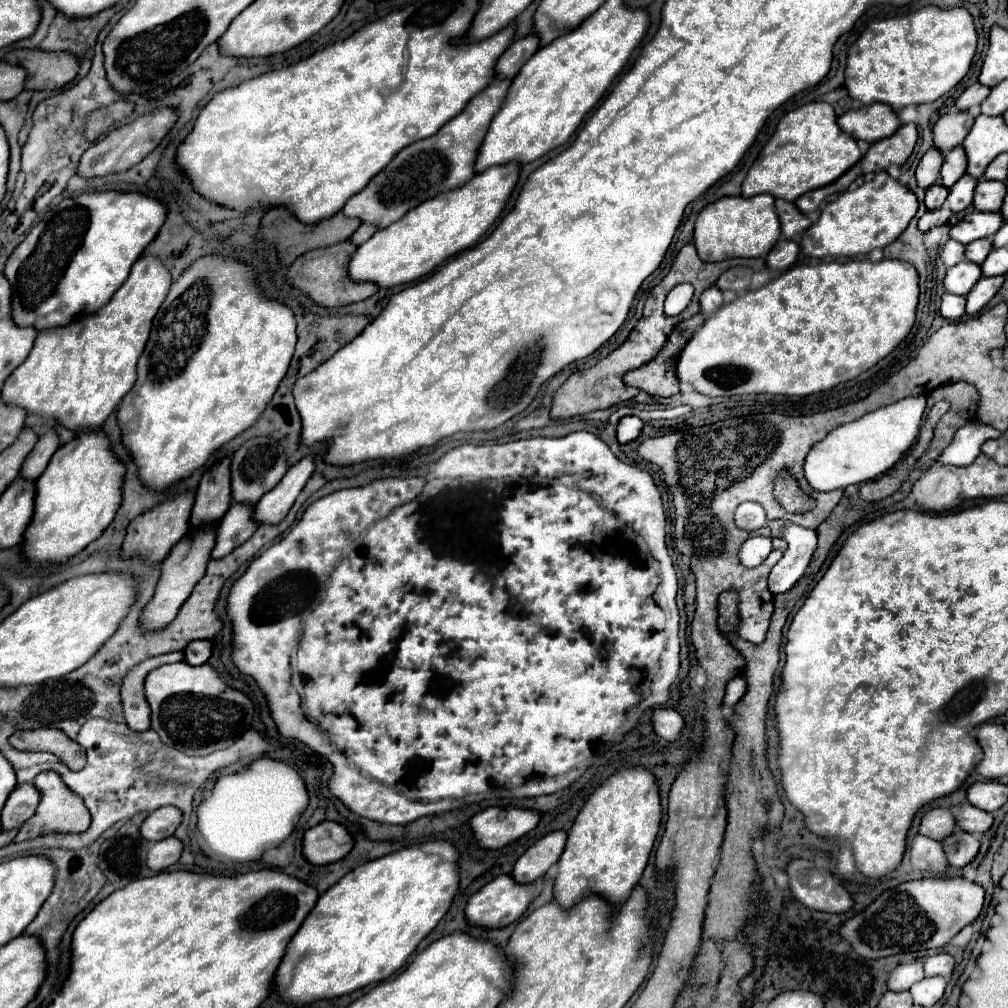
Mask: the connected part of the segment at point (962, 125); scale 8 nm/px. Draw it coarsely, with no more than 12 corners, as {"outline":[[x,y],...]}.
{"outline":[[971,112],[941,116],[933,146],[943,154],[961,146],[973,126]]}

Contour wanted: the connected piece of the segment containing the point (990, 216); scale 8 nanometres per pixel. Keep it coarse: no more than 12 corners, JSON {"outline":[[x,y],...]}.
{"outline":[[971,212],[951,228],[969,244],[991,238],[1003,224],[999,212]]}

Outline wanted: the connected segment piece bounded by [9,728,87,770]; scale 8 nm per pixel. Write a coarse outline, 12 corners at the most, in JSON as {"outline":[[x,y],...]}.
{"outline":[[55,728],[23,730],[9,738],[15,750],[51,752],[81,770],[85,750]]}

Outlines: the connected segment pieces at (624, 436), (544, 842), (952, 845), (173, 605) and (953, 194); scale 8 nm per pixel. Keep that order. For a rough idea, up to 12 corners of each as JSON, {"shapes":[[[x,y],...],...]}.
{"shapes":[[[637,416],[621,418],[617,424],[619,444],[633,442],[643,430]],[[549,832],[513,866],[513,880],[533,884],[559,860],[567,834]],[[955,828],[941,844],[949,864],[967,866],[979,852],[979,840]],[[215,530],[187,534],[161,564],[139,626],[173,622],[205,574]],[[965,174],[945,202],[955,214],[973,202],[977,180]]]}

